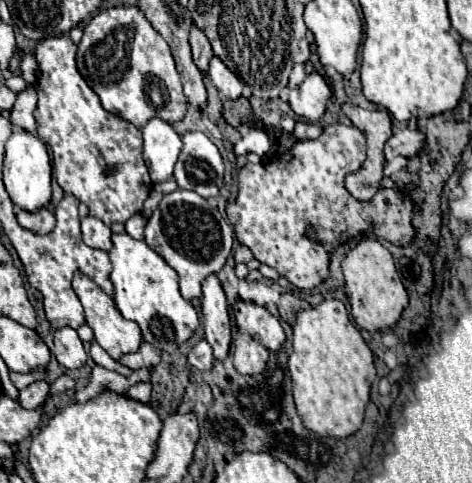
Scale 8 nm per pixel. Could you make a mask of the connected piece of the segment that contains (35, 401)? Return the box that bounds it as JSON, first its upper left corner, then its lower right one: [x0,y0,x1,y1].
[16,380,50,410]

